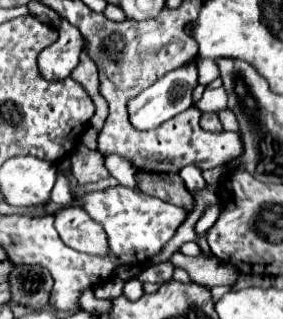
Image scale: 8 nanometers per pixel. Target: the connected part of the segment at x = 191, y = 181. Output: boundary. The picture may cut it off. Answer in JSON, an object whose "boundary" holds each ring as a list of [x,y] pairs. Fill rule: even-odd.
{"boundary":[[[187,165],[185,169],[179,171],[181,179],[185,181],[185,187],[189,193],[195,193],[195,191],[203,191],[207,187],[207,181],[203,179],[201,171],[195,167],[195,165]]]}

